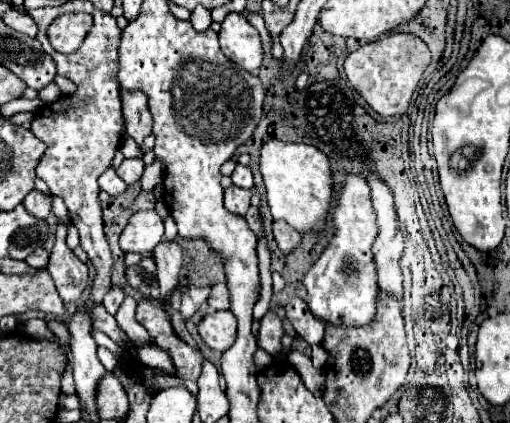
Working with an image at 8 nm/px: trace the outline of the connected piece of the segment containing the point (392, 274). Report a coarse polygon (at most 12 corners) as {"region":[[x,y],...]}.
{"region":[[368,176],[378,216],[380,290],[404,298],[404,240],[386,184]]}

